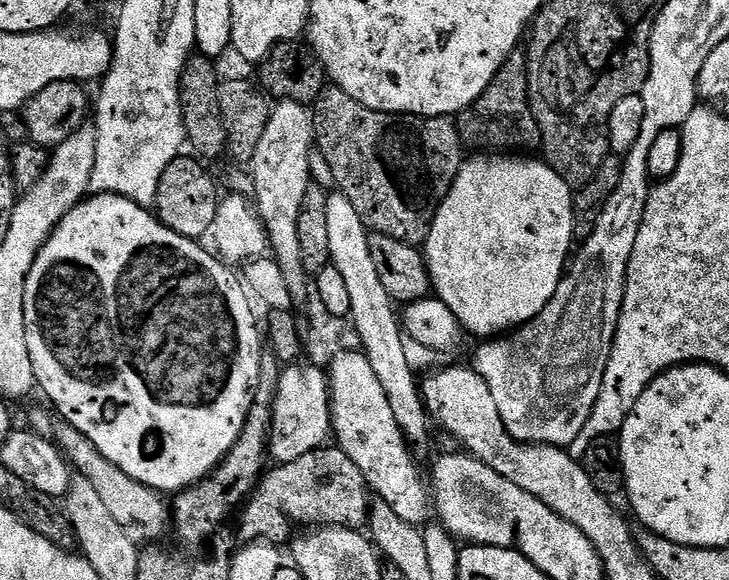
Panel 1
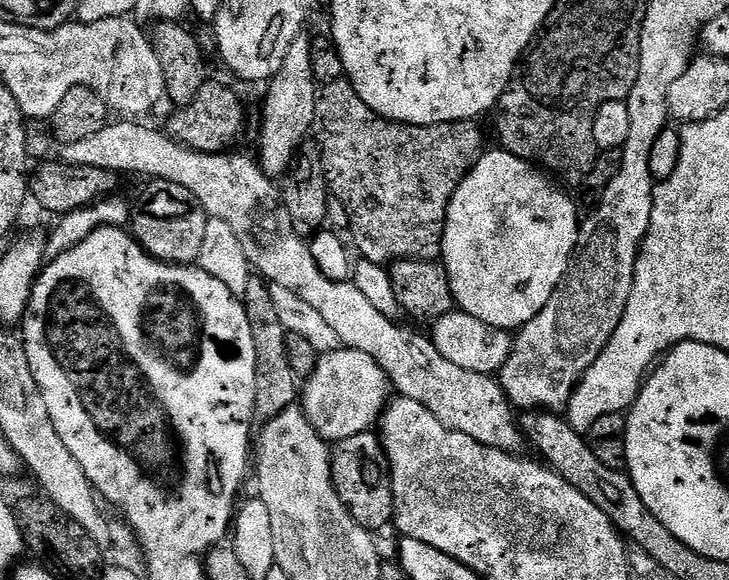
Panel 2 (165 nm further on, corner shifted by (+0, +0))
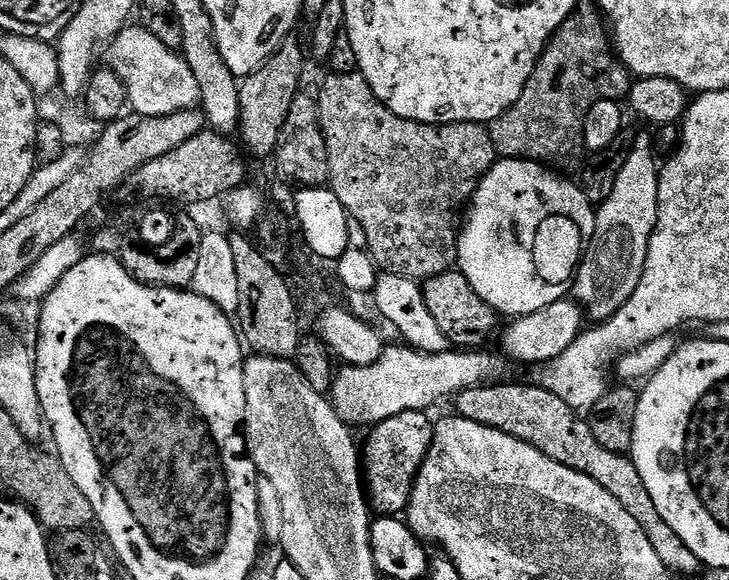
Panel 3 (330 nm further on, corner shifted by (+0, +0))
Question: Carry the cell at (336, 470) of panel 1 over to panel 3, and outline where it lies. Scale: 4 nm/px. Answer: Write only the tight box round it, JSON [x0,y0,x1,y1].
[362,412,433,517]

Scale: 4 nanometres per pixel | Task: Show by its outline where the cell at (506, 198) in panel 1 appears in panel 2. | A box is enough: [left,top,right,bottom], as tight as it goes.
[442,150,582,330]

